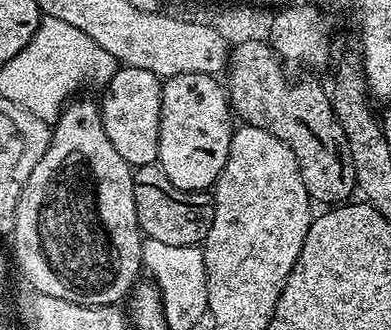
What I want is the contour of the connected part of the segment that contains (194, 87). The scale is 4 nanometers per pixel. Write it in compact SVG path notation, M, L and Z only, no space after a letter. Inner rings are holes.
M179 74L161 85L161 121L159 122L159 154L162 172L179 186L179 190L203 192L212 189L227 162L235 120L229 98L216 75Z

